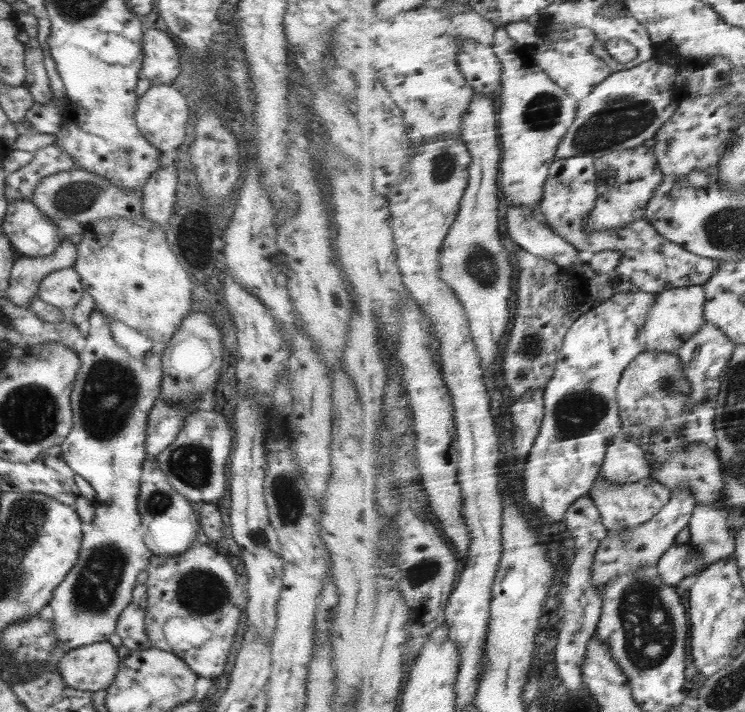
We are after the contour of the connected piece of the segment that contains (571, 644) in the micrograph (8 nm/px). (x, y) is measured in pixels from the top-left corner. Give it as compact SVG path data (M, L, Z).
M589 495L578 500L567 515L566 526L572 532L577 541L575 559L568 571L568 577L564 579L566 586L561 593L563 618L561 619L558 634L556 656L558 672L563 684L572 690L585 688L583 664L586 660L590 641L597 634L600 621L603 617L604 602L600 590L596 589L593 580L593 566L597 557L598 549L602 542L608 538L608 528L604 525L603 517L597 503Z

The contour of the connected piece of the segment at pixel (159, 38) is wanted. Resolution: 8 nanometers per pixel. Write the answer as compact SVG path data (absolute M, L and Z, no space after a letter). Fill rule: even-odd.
M147 29L141 36L141 53L143 63L138 73L138 78L146 78L153 84L170 83L180 74L180 54L172 36L168 32L158 29Z

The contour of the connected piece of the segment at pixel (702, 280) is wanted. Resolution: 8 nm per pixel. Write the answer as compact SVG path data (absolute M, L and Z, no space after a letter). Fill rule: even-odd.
M590 154L572 156L557 160L551 166L550 176L545 186L544 198L541 204L541 212L545 214L547 222L551 224L554 231L562 235L574 246L577 246L587 256L594 256L594 254L605 250L619 250L622 252L622 255L624 255L622 264L613 273L613 287L614 290L618 290L616 294L634 290L659 294L675 288L688 288L689 286L708 284L713 279L719 264L718 260L700 256L690 249L684 248L684 245L668 240L667 236L662 236L661 232L658 232L658 229L648 219L631 222L619 229L604 229L601 231L587 229L585 220L590 218L592 211L596 208L597 200L598 170L596 170L596 157Z

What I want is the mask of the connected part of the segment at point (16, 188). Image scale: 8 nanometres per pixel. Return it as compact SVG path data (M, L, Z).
M46 145L36 152L25 166L7 173L4 181L5 199L10 203L15 198L30 197L36 185L46 176L76 168L69 154L54 145Z

